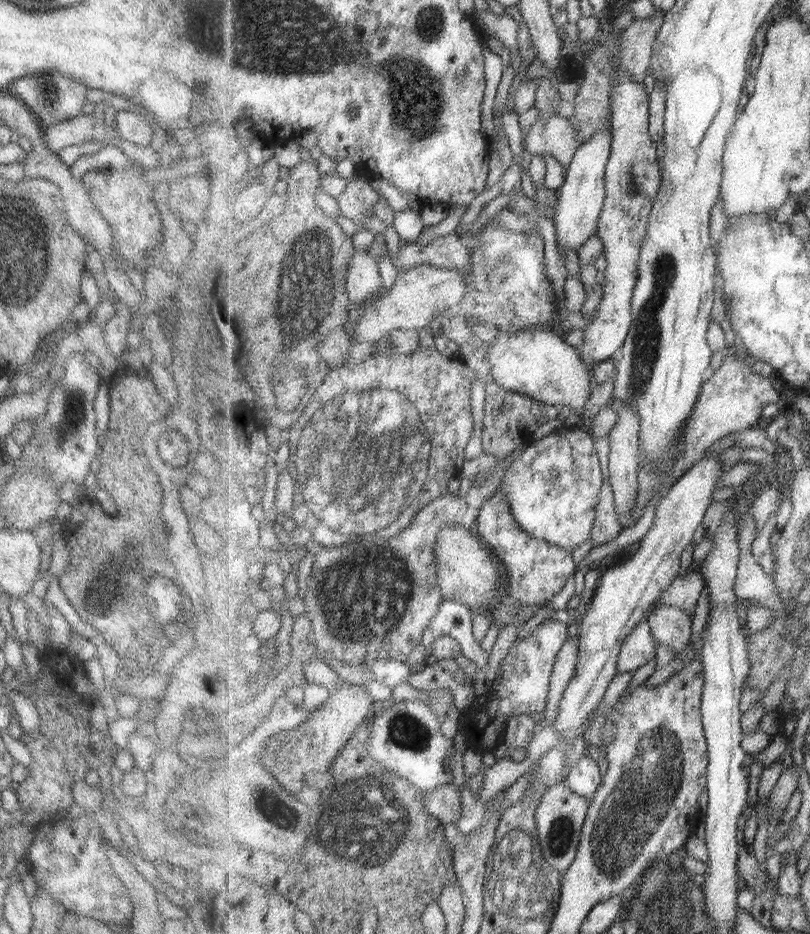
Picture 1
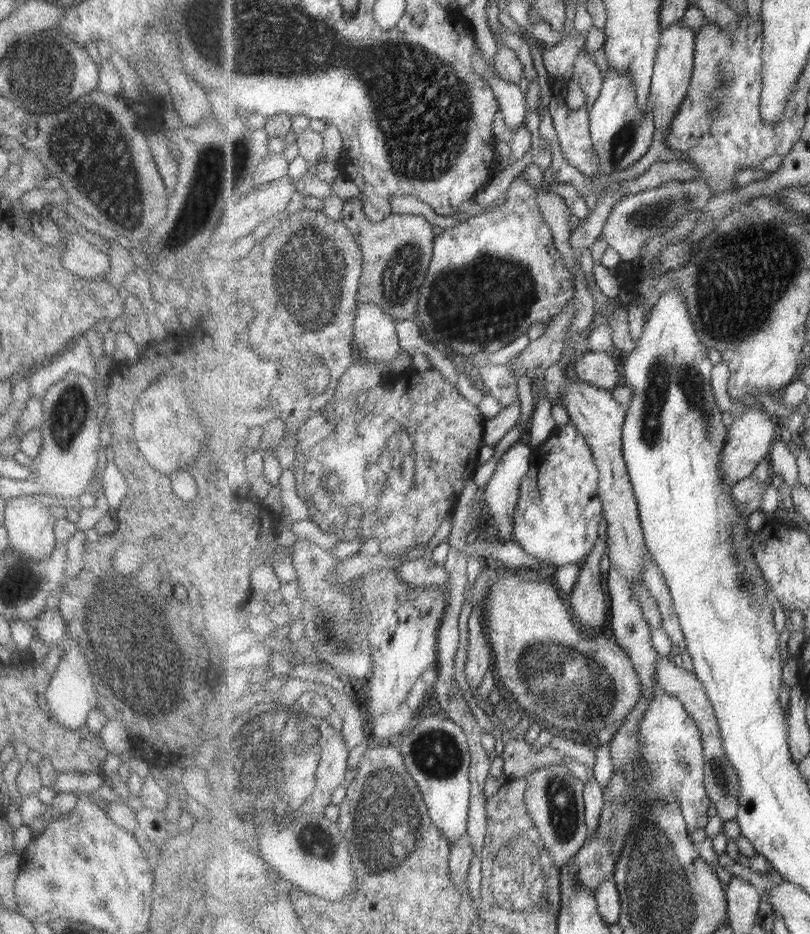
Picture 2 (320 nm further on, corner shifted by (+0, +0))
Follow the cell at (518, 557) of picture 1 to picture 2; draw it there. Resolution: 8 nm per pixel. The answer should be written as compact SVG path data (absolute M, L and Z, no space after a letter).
M525 438L512 444L502 455L493 475L484 486L484 504L487 505L488 515L483 523L489 526L499 538L501 537L503 542L508 543L514 540L514 525L511 522L514 522L515 508L518 508L518 502L520 501L520 486L532 467L534 451L534 447Z

